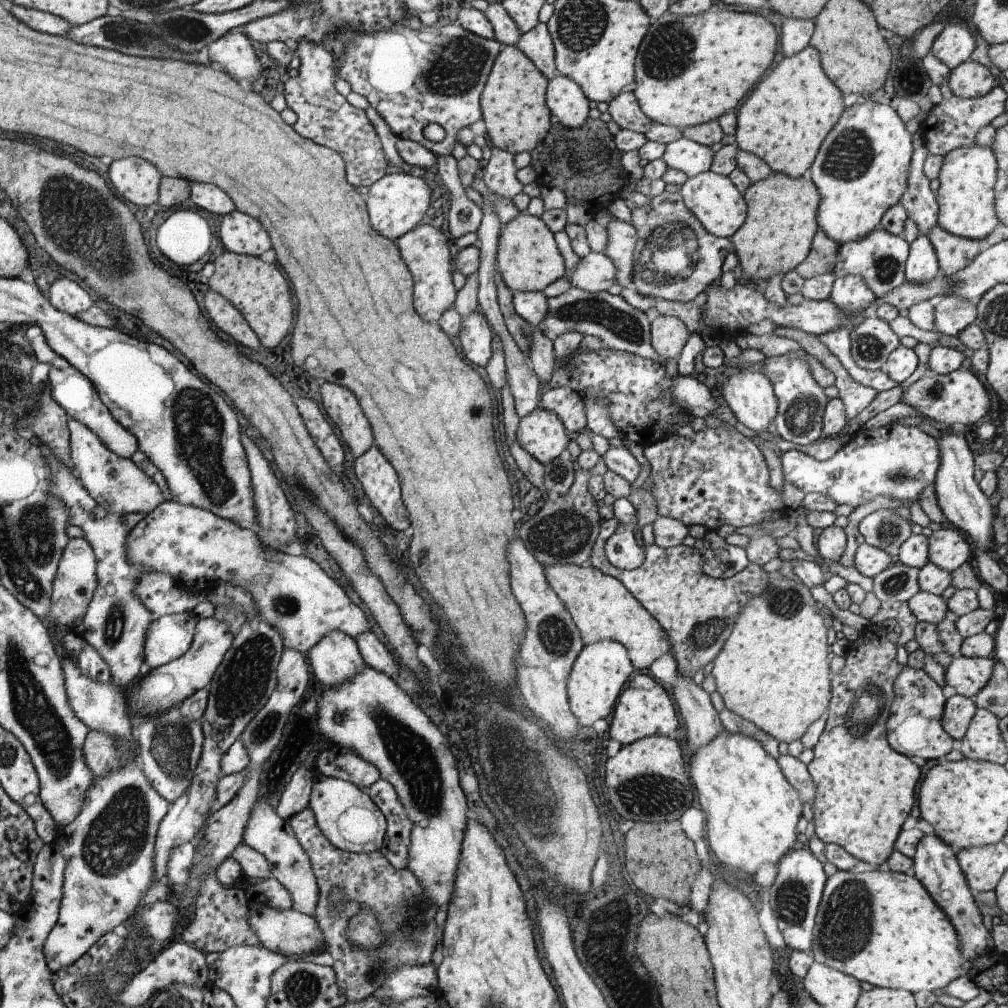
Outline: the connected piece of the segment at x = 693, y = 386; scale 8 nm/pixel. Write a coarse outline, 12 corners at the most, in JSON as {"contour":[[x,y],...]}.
{"contour":[[678,374],[670,394],[700,418],[720,407],[707,385]]}

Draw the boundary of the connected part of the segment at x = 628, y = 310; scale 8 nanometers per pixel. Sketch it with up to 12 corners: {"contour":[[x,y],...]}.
{"contour":[[571,287],[538,324],[664,363],[651,322],[622,295]]}

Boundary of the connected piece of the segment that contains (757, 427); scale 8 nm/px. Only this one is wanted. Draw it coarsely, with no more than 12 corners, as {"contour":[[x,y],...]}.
{"contour":[[743,370],[722,396],[748,433],[767,430],[779,412],[774,385]]}

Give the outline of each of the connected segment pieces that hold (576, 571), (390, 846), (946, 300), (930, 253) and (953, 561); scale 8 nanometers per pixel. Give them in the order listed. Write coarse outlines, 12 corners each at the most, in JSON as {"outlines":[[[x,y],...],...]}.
{"outlines":[[[590,563],[546,568],[586,646],[623,644],[638,672],[671,641],[622,581]],[[380,778],[363,791],[387,820],[380,851],[408,870],[412,827],[395,785]],[[944,295],[934,311],[936,328],[957,336],[977,323],[977,304]],[[927,235],[909,244],[906,281],[924,284],[941,269]],[[942,525],[928,538],[929,562],[952,573],[973,560],[956,528]]]}

